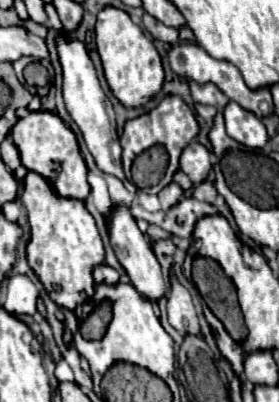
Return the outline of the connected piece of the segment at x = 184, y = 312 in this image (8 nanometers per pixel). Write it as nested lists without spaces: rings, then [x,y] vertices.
[[[172,282],[168,294],[168,322],[184,336],[184,334],[200,334],[196,310],[190,298],[190,292],[180,284]]]

